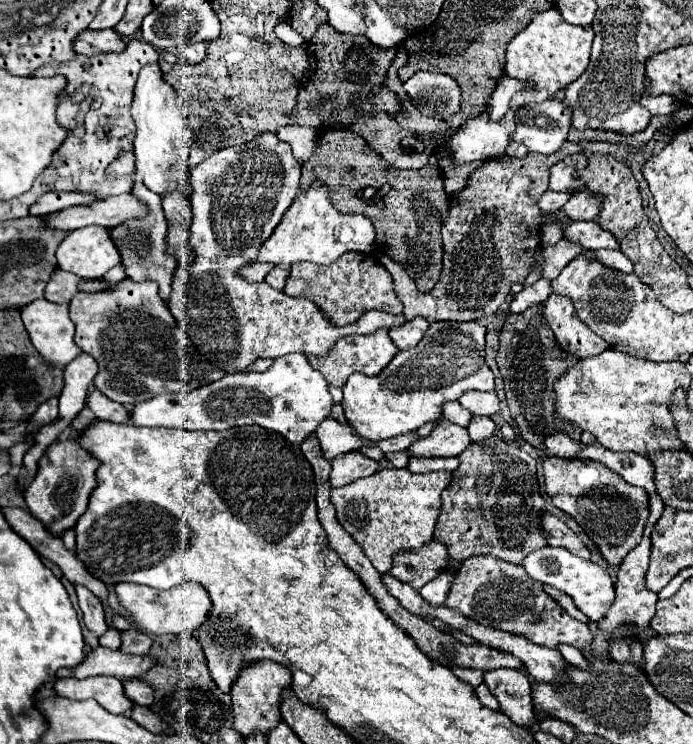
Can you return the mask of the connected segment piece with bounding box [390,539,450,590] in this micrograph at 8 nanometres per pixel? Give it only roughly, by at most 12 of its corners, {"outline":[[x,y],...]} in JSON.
{"outline":[[432,539],[418,551],[400,551],[390,573],[419,590],[448,563]]}

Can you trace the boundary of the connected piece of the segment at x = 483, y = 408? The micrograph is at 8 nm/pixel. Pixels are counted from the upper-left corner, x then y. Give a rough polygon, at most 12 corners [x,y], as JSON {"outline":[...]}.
{"outline":[[464,393],[458,399],[472,415],[500,411],[496,393]]}

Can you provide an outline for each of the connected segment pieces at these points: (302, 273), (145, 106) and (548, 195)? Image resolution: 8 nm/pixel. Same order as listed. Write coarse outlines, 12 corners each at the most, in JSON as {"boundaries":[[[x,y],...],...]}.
{"boundaries":[[[370,253],[294,263],[284,287],[330,323],[402,313],[392,275]],[[160,65],[140,71],[136,173],[154,193],[188,183],[192,129]],[[546,191],[538,207],[556,213],[566,205],[570,193]]]}

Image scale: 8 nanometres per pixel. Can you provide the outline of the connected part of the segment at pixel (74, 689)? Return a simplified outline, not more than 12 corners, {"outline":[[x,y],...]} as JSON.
{"outline":[[116,677],[58,679],[54,691],[76,701],[94,699],[130,717],[134,703]]}

